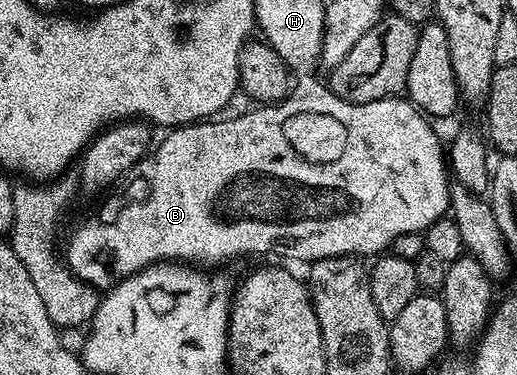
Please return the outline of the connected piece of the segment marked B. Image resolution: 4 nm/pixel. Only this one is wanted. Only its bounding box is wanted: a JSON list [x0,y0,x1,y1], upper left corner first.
[65,82,451,288]

